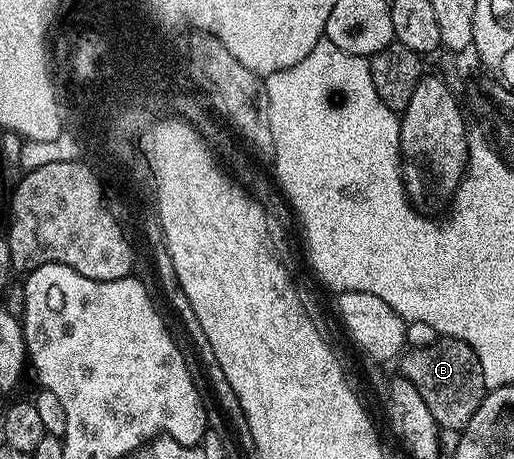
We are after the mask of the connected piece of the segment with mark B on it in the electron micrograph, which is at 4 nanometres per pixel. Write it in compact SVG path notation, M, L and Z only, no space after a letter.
M438 339L432 345L410 348L400 361L400 376L406 377L415 391L423 395L423 403L427 403L427 411L435 415L437 426L445 431L464 429L487 392L483 367L479 367L479 359L471 346L462 341Z

